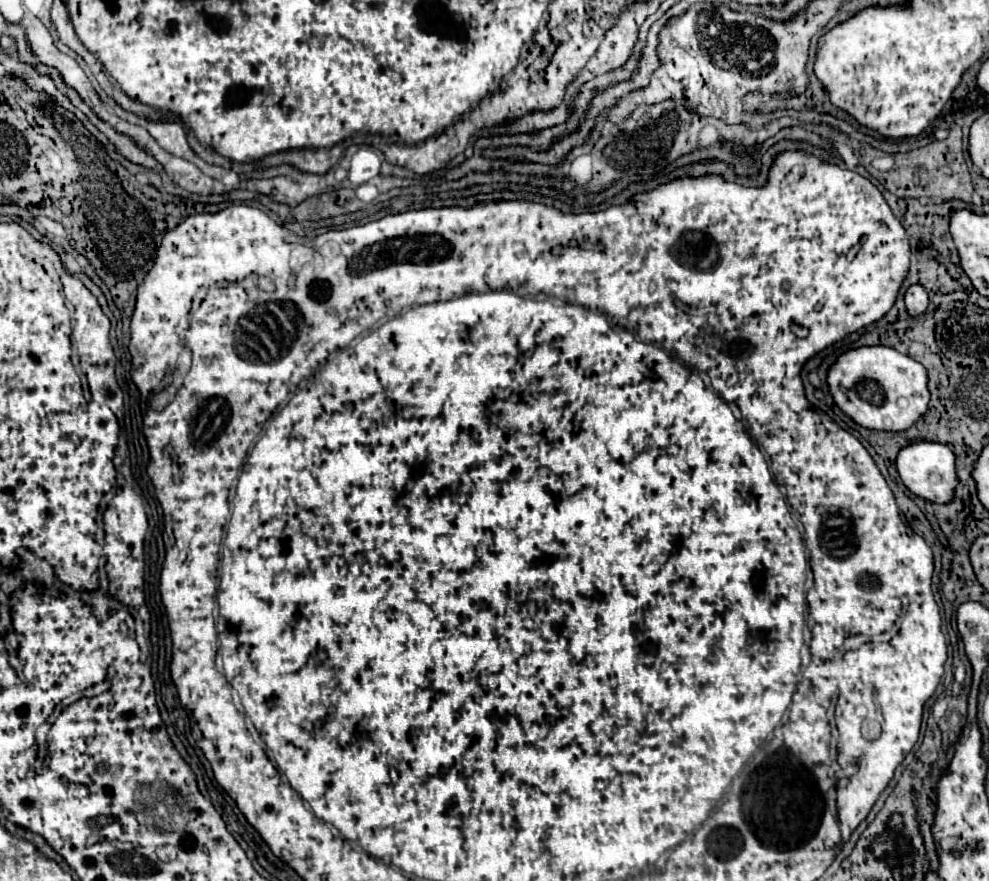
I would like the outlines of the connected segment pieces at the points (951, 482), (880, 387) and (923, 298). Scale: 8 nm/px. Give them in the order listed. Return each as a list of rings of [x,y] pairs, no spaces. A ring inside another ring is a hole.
[[[915,441],[899,451],[895,465],[903,485],[917,497],[929,499],[935,503],[947,503],[953,499],[957,475],[955,475],[955,455],[949,447],[941,443],[931,443],[931,441]]]
[[[859,347],[837,357],[827,371],[829,393],[835,405],[857,425],[875,431],[905,431],[925,411],[929,403],[927,371],[915,359],[891,347]]]
[[[919,283],[911,285],[911,287],[905,291],[903,301],[905,301],[905,309],[907,309],[907,313],[909,313],[911,317],[921,315],[921,313],[927,309],[927,305],[929,305],[927,291],[925,291],[925,287],[919,285]]]

